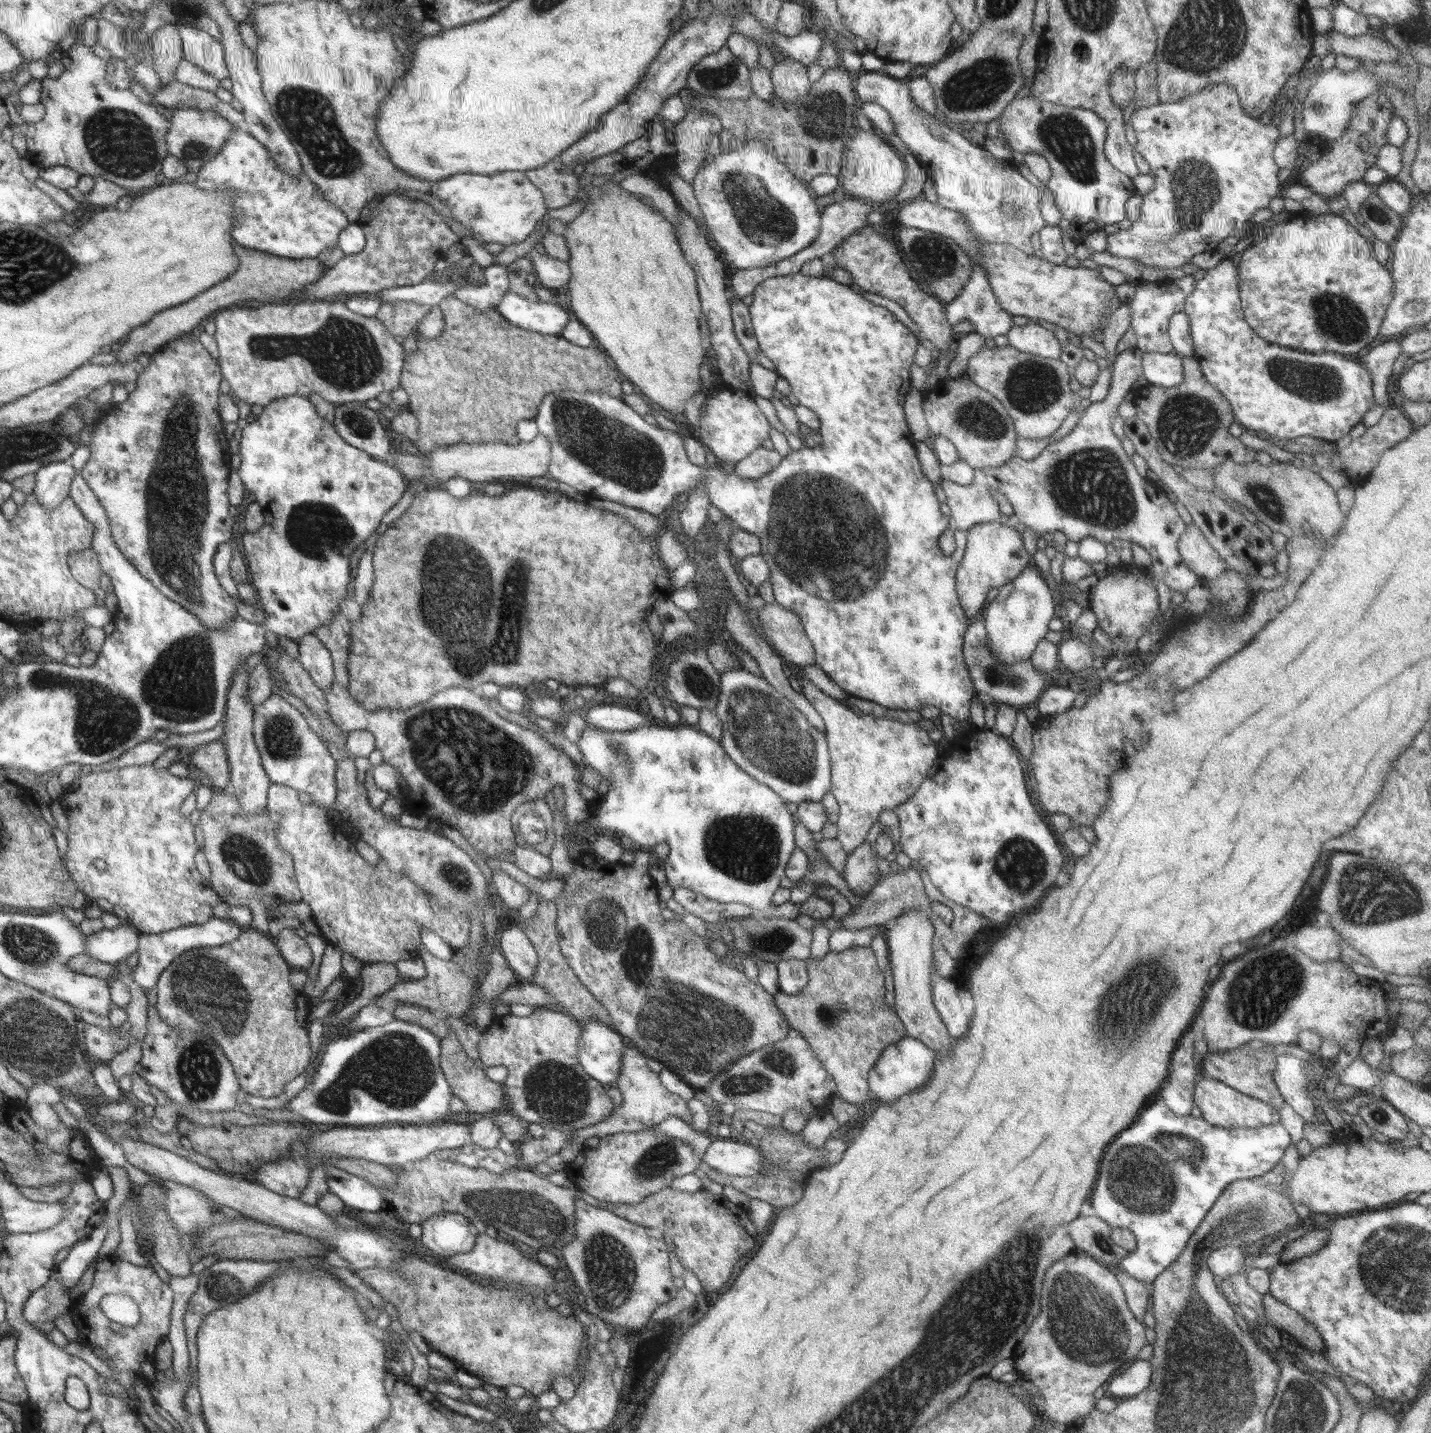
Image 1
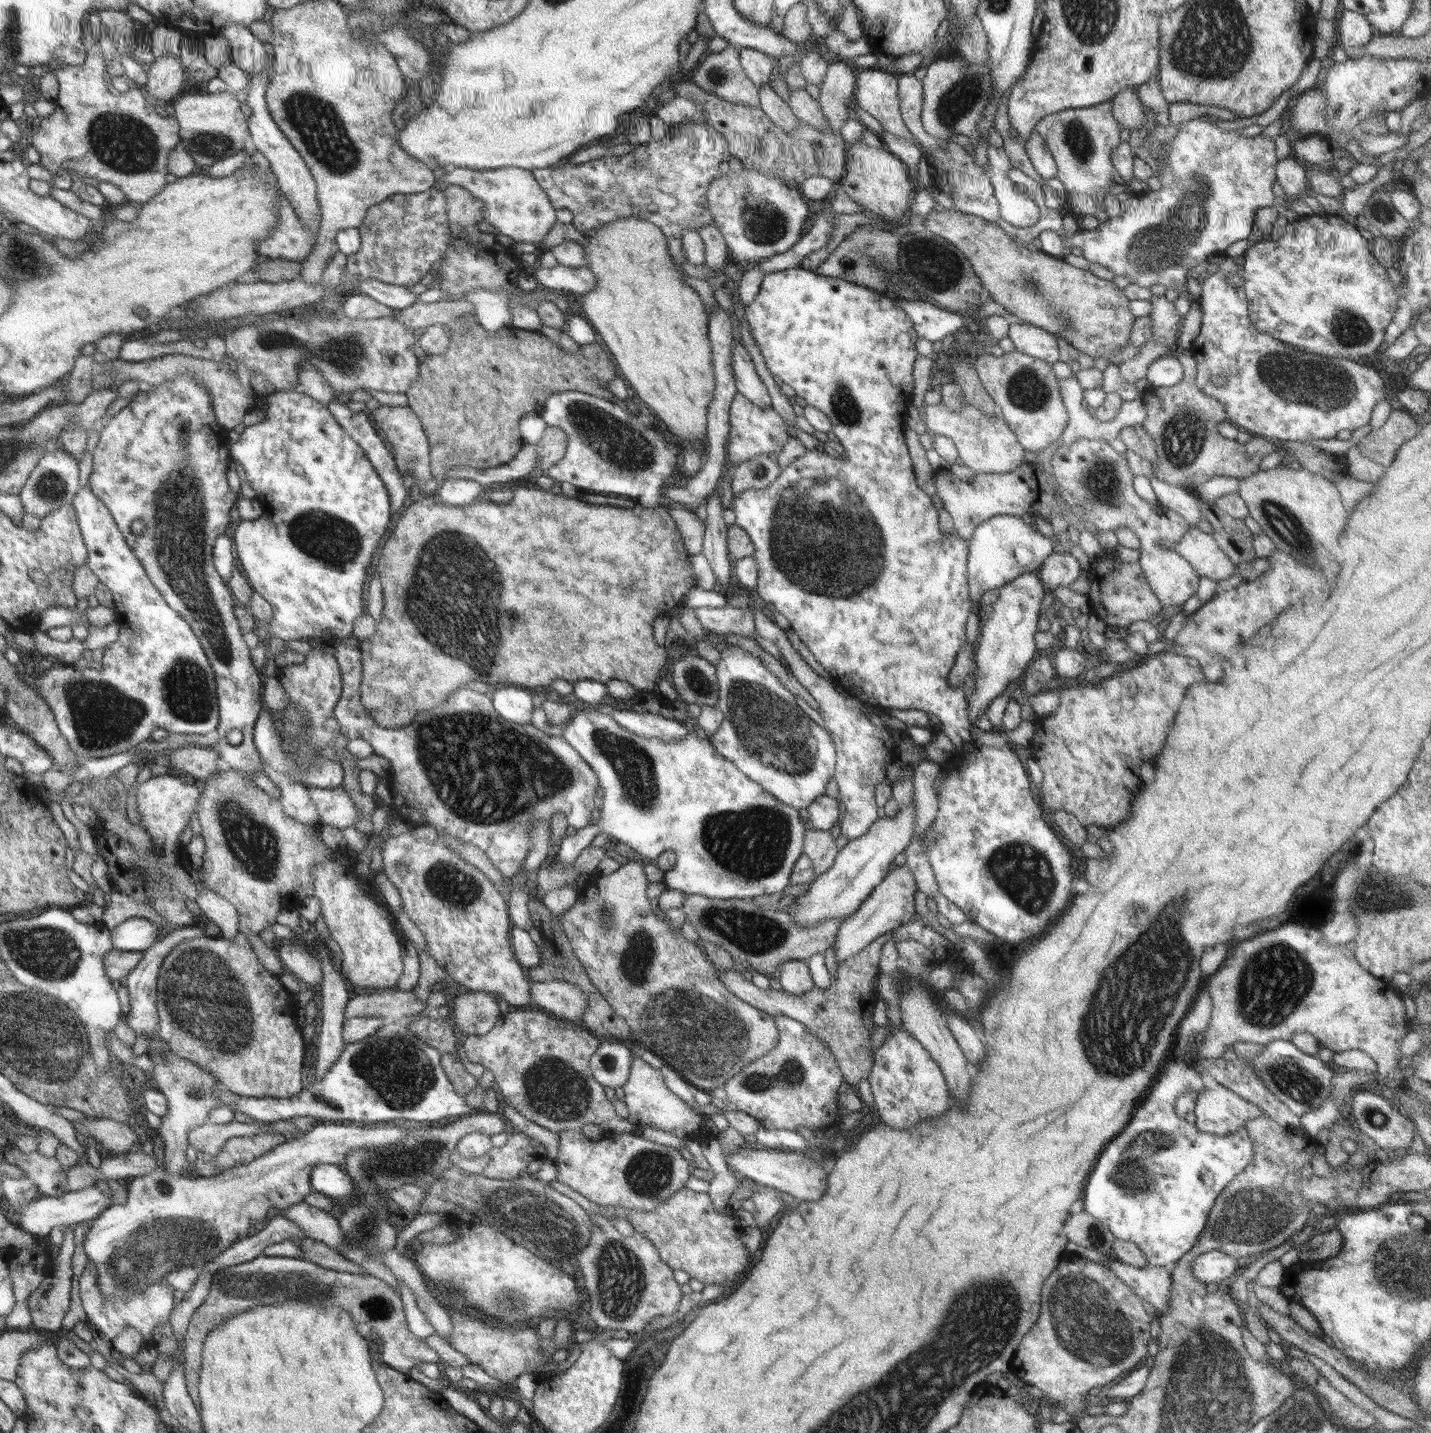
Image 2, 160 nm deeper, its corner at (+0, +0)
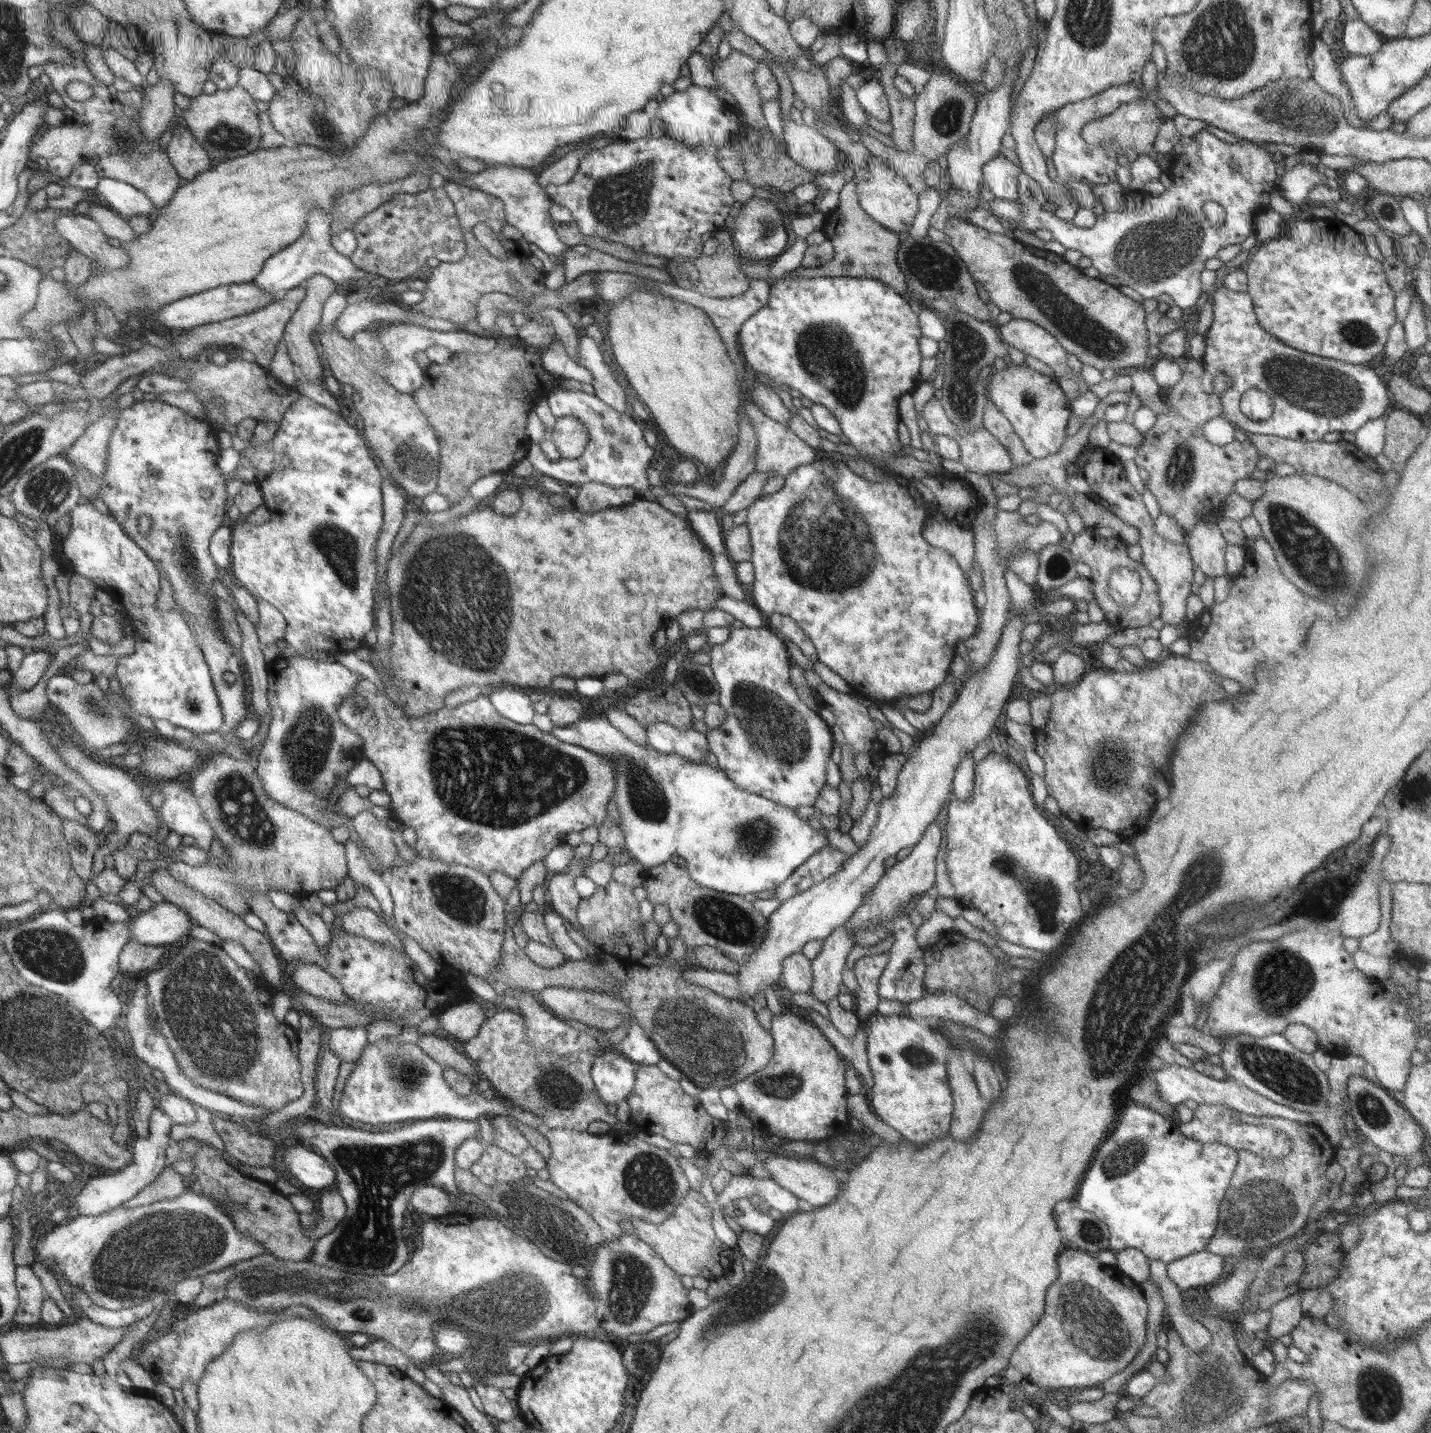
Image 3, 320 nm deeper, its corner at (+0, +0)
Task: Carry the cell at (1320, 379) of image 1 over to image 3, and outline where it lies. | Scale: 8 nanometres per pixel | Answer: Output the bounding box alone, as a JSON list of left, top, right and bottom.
[1201,288,1391,441]

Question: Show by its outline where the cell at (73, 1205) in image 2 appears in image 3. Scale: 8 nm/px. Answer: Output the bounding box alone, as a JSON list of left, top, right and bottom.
[73,1108,175,1216]

